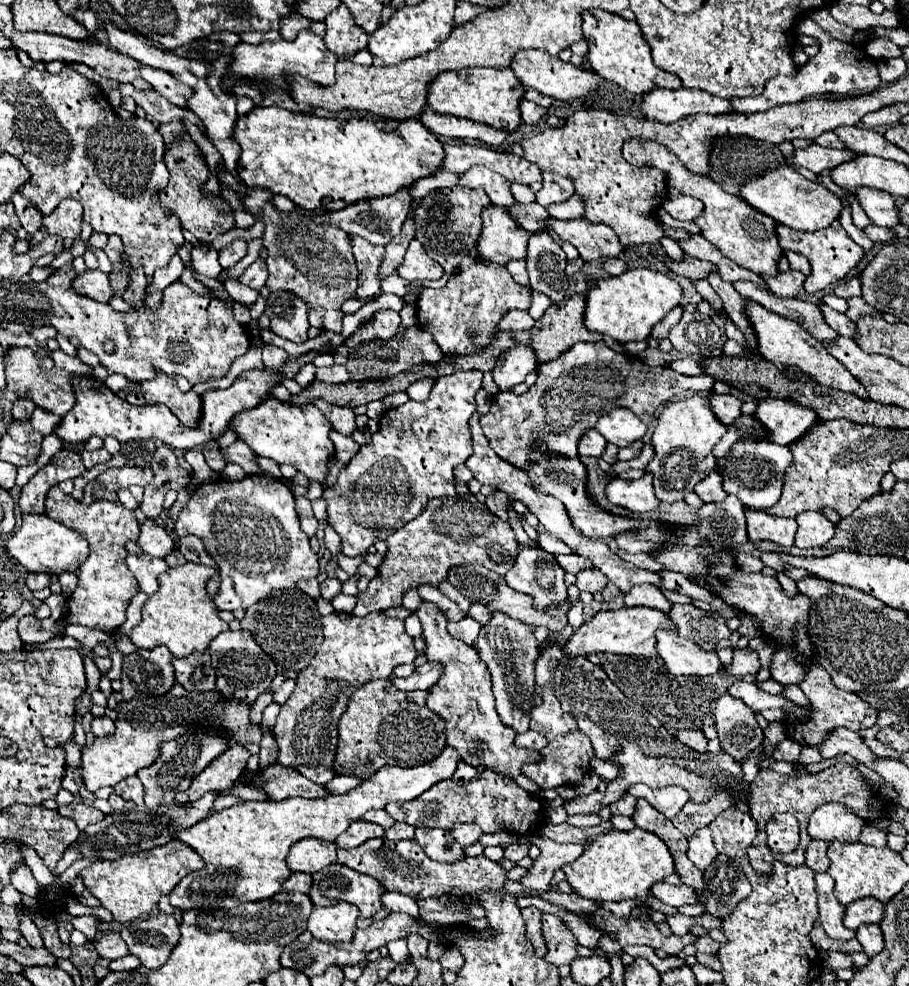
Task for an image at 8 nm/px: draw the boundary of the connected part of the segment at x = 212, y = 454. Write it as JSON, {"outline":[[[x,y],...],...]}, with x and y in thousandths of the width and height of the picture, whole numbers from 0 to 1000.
{"outline":[[[226,454],[223,462],[226,462],[226,469],[230,471],[230,475],[234,475],[237,479],[243,479],[248,475],[248,467],[243,465],[241,454]]]}

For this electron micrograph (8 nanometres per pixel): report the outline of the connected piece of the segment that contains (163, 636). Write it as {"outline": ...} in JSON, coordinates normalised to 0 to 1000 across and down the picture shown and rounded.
{"outline":[[[204,570],[201,574],[193,574],[193,576],[186,576],[182,582],[175,584],[175,600],[171,600],[164,611],[160,613],[157,617],[157,629],[155,633],[151,633],[146,637],[146,641],[142,643],[144,651],[151,655],[151,657],[171,657],[171,655],[177,655],[182,653],[190,665],[195,667],[204,667],[208,663],[212,663],[215,659],[223,661],[228,659],[228,653],[239,645],[243,643],[245,639],[252,639],[252,633],[245,631],[241,627],[241,619],[234,611],[234,606],[230,604],[228,600],[228,590],[232,586],[239,584],[239,576],[234,574],[223,574],[223,572],[212,572],[212,570]]]}

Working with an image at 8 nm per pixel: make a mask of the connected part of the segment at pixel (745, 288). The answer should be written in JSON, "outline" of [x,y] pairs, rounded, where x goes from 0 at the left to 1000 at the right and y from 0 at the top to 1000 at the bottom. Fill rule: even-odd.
{"outline":[[[811,286],[809,294],[815,300],[822,300],[835,308],[839,308],[839,312],[861,320],[861,323],[870,323],[875,327],[879,327],[890,339],[894,339],[899,345],[903,345],[903,349],[916,349],[921,345],[921,337],[910,329],[905,329],[905,318],[901,318],[899,310],[886,304],[861,304],[855,302],[853,298],[833,292],[826,286]]]}

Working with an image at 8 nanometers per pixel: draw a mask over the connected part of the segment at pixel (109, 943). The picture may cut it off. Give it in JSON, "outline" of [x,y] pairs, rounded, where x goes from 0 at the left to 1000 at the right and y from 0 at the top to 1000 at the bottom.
{"outline":[[[118,945],[118,947],[111,947],[107,953],[105,953],[105,963],[109,966],[111,972],[120,972],[120,974],[129,974],[129,972],[135,972],[140,970],[140,957],[135,955],[135,951],[127,945]]]}

